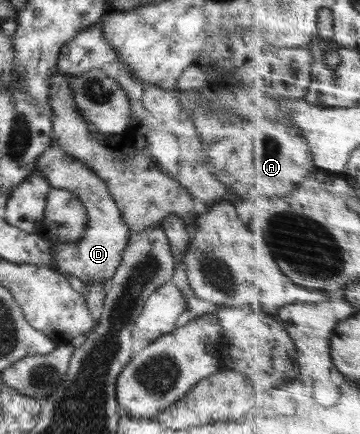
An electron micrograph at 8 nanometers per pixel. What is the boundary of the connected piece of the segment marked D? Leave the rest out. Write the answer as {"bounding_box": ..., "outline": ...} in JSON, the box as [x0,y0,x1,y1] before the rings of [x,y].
{"bounding_box":[34,144,128,285],"outline":[[[55,144],[47,147],[37,157],[34,170],[38,171],[50,187],[70,191],[78,197],[86,211],[87,223],[79,242],[49,243],[53,270],[66,278],[79,279],[81,283],[102,283],[105,285],[121,260],[128,240],[128,229],[123,223],[120,211],[109,195],[105,184],[87,166],[61,151]]]}

